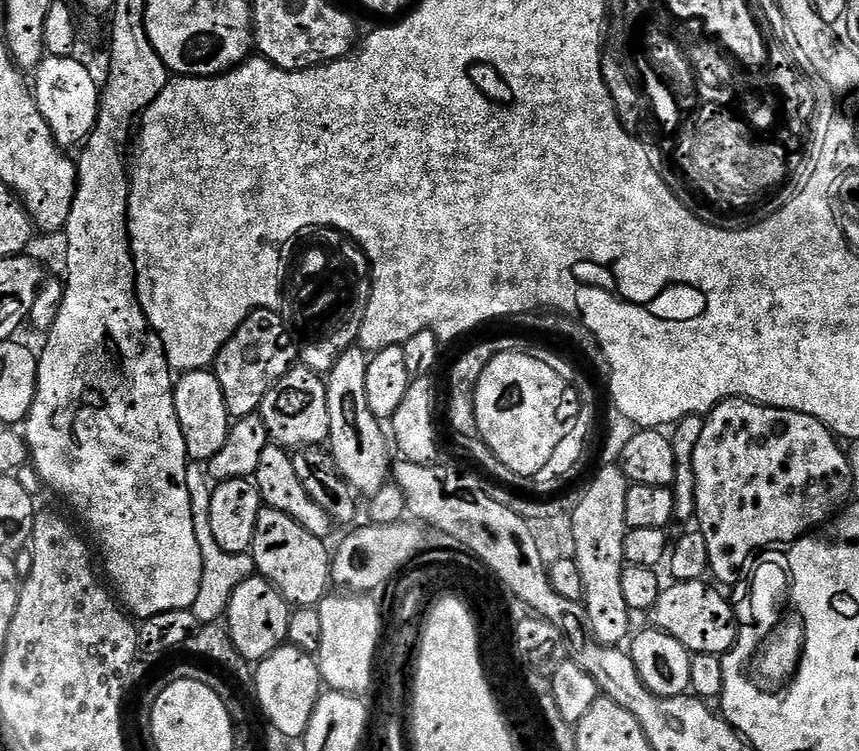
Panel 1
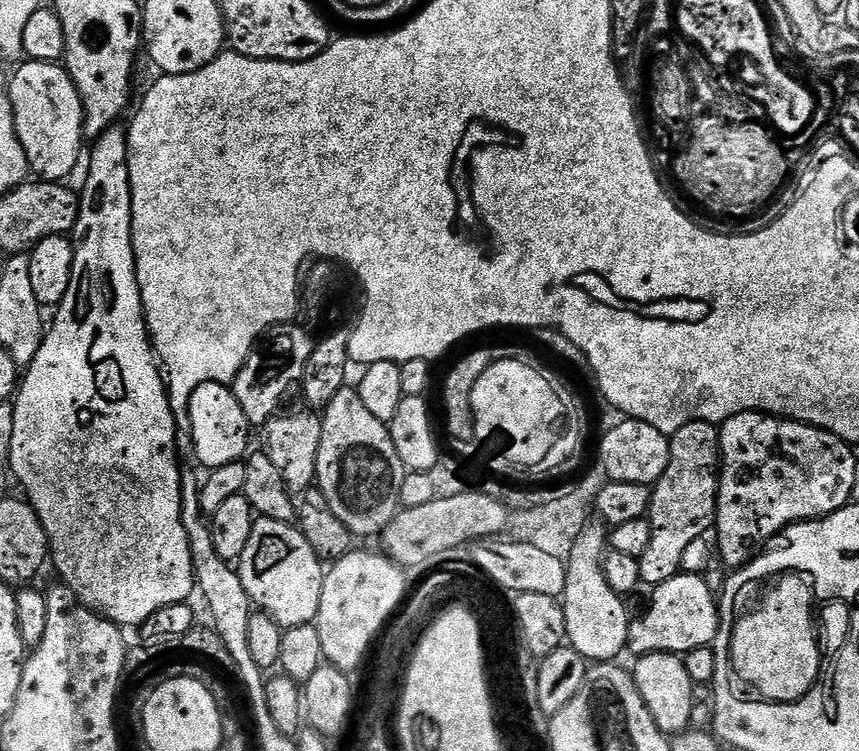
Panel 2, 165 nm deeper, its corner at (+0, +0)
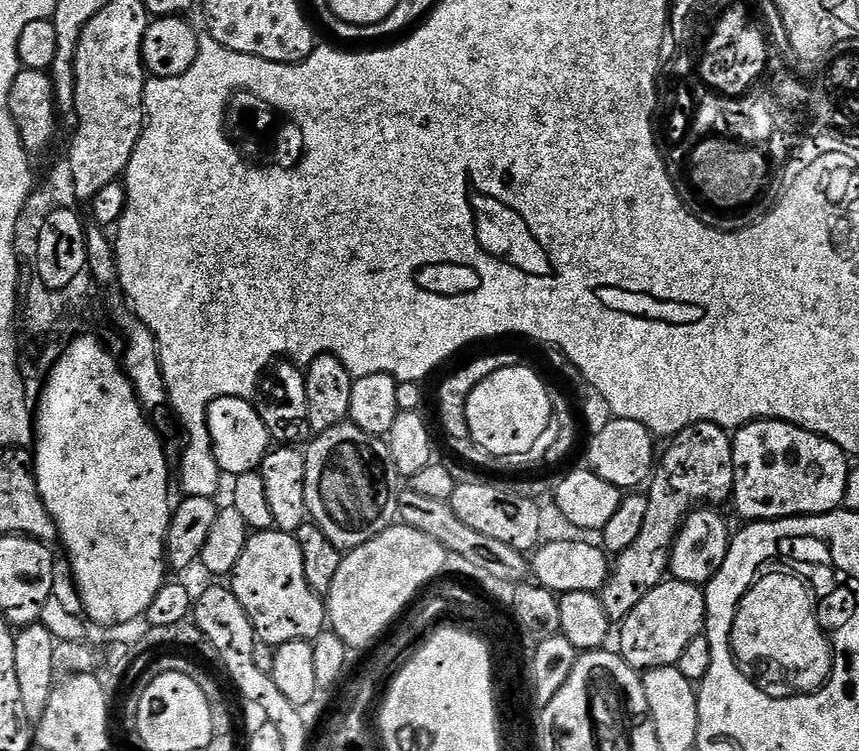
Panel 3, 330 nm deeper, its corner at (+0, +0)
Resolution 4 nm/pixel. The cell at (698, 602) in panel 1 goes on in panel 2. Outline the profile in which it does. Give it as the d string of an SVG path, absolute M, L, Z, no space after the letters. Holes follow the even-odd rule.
M681 574L651 589L652 601L644 616L631 621L628 626L628 647L633 657L639 658L655 652L674 652L677 654L696 654L707 644L716 640L722 630L720 606L717 593L712 593L710 585L700 574Z

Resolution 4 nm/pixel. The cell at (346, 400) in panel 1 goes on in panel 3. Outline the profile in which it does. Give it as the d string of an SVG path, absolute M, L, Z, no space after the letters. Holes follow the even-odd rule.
M345 422L330 430L319 433L307 445L304 452L306 462L306 506L311 523L316 524L335 548L351 550L370 542L378 534L382 534L397 523L398 498L402 491L402 477L394 466L394 458L388 449L387 439L366 434L366 430L358 430L358 426Z

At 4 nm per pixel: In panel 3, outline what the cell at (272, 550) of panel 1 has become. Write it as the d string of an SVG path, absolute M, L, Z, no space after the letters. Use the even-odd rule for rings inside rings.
M252 532L246 542L246 550L242 550L242 558L238 558L238 566L234 566L230 577L232 592L242 602L242 610L250 618L256 628L259 643L278 645L295 640L316 640L326 631L326 604L306 582L306 569L302 566L302 550L298 546L295 535L290 532Z

